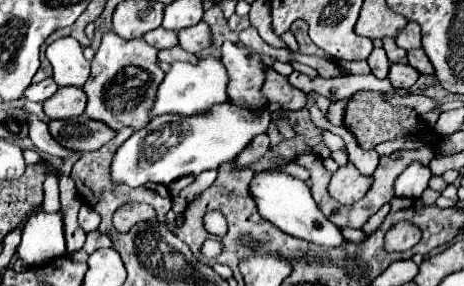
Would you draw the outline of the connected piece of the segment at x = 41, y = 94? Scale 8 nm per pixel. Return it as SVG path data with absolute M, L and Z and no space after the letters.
M49 77L49 79L45 79L45 81L37 83L37 85L29 85L29 89L25 91L25 99L43 103L43 101L47 101L57 89L59 89L59 85L53 81L53 77Z

